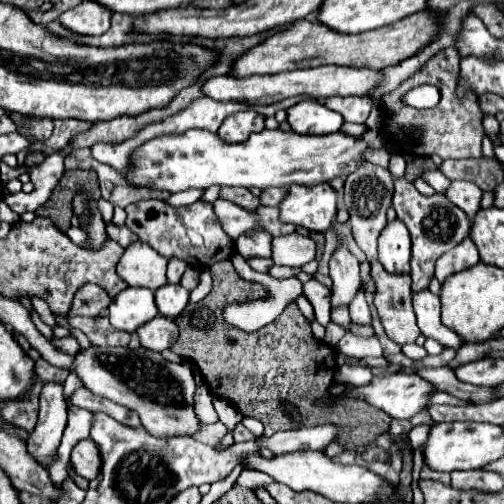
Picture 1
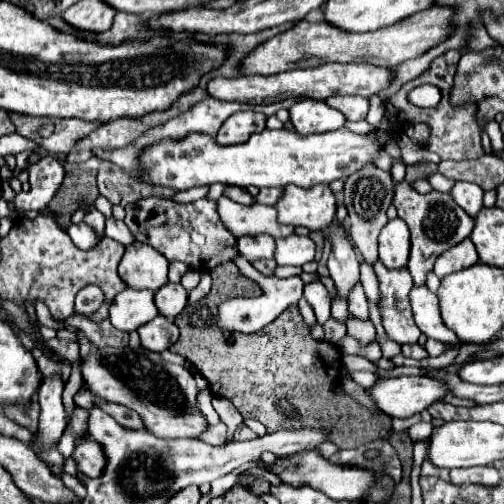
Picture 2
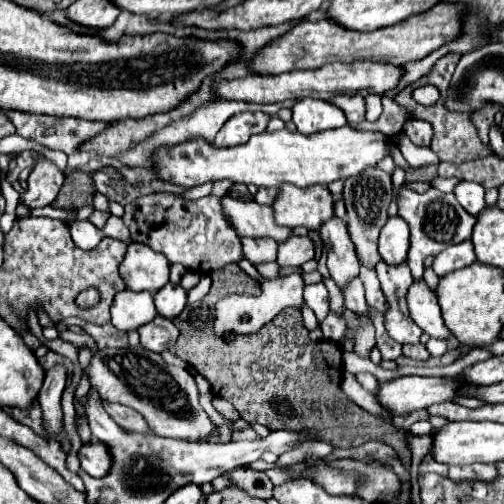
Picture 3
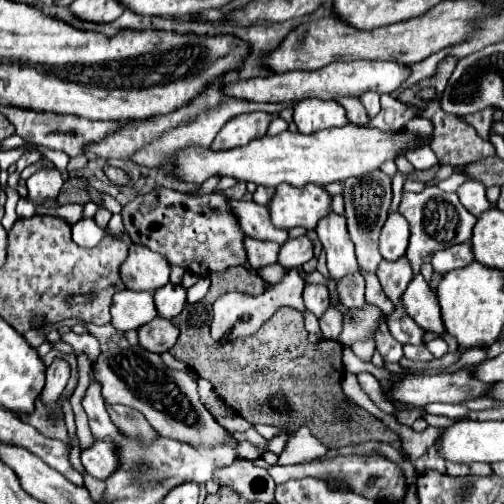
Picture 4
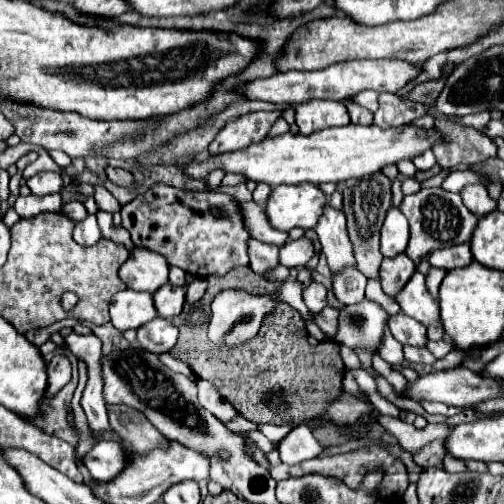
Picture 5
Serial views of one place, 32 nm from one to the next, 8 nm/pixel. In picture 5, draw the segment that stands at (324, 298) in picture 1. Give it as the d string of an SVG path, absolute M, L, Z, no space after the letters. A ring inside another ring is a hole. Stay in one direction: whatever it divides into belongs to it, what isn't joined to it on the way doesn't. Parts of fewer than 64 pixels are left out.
M312 282L310 286L304 288L304 302L306 302L306 306L308 306L308 310L312 314L318 314L318 312L322 312L328 306L326 294L328 294L326 286L316 284L316 282Z

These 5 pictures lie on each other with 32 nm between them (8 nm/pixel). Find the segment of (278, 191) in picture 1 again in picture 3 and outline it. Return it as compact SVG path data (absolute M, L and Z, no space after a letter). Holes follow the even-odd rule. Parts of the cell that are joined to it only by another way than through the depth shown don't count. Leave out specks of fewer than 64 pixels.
M260 188L258 194L254 196L254 200L258 204L272 204L276 200L276 196L278 196L278 188Z

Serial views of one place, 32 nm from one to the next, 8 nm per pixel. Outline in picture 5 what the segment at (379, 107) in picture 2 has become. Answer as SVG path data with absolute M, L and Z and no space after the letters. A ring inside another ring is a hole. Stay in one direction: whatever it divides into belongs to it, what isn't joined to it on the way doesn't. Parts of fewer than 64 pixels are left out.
M364 90L350 99L375 113L379 107L378 96L378 92L374 90Z

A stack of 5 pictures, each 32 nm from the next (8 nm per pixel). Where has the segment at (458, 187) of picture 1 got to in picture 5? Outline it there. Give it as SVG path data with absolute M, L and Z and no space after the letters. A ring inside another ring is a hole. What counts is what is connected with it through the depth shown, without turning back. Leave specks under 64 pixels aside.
M468 184L468 188L464 188L464 192L460 192L460 198L462 198L464 206L478 218L496 210L496 200L492 200L488 196L484 184Z

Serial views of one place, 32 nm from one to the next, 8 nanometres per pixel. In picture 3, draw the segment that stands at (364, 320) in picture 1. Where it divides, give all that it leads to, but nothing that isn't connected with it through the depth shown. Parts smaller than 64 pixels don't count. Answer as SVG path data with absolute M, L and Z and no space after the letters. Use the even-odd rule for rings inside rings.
M358 278L352 280L352 284L348 284L344 288L344 300L346 300L346 308L350 312L362 314L362 316L364 316L364 312L368 312L368 304L364 298L364 284Z

